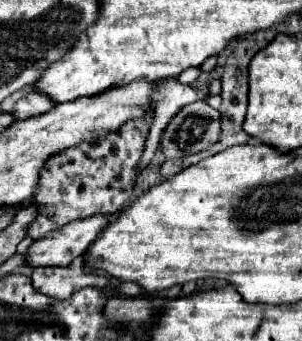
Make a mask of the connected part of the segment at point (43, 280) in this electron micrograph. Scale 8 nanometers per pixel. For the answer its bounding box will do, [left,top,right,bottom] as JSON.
[31,257,109,299]

